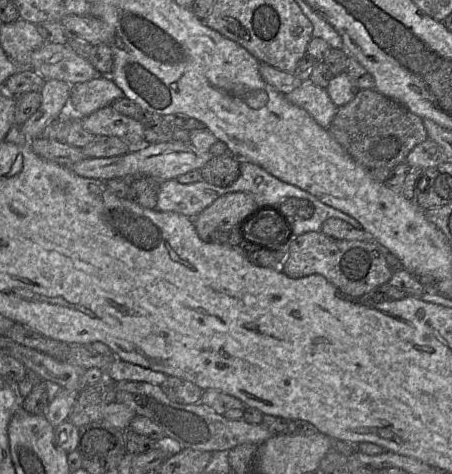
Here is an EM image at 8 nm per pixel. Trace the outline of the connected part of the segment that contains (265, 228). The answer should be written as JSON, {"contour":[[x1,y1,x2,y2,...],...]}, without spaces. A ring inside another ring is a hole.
{"contour":[[263,211,245,226,246,238,252,244,264,248,276,248,286,243,291,237,291,227,281,214,275,211]]}

